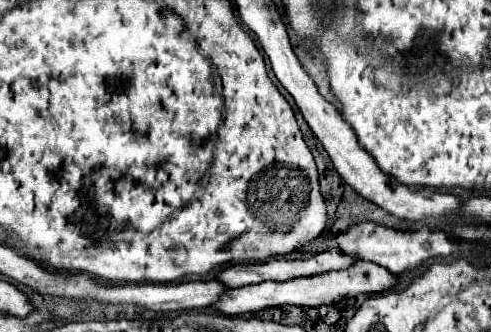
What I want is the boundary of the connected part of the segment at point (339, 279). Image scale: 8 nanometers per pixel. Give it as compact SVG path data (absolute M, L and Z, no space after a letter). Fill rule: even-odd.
M360 260L350 268L344 270L332 270L326 274L316 274L316 276L304 276L304 278L294 278L294 280L286 280L286 282L260 282L254 286L242 286L242 288L234 288L234 290L226 290L224 296L212 306L218 308L224 314L236 316L236 314L244 314L244 312L258 312L264 308L272 308L272 306L284 306L284 304L292 304L292 306L330 306L330 304L338 304L346 298L354 298L358 294L380 294L386 290L394 290L398 284L398 278L384 270L382 266L376 266L374 262L366 262Z

